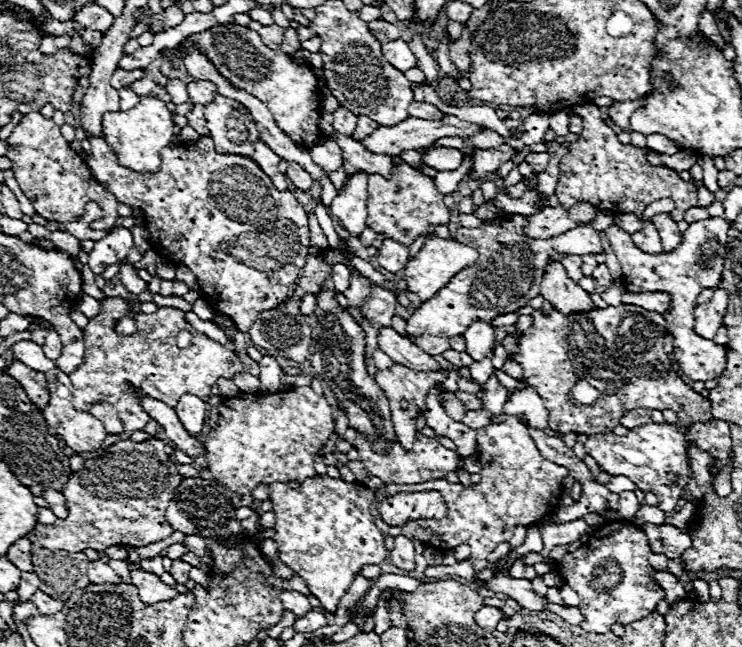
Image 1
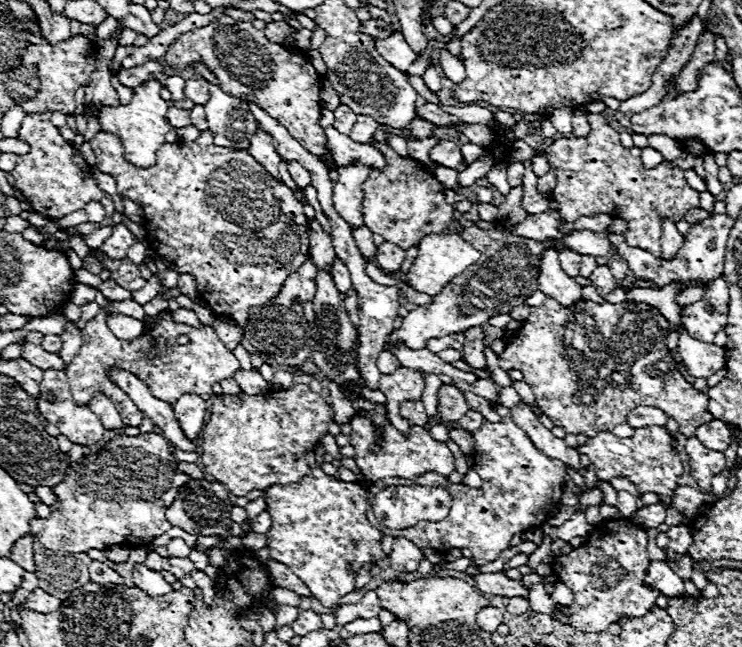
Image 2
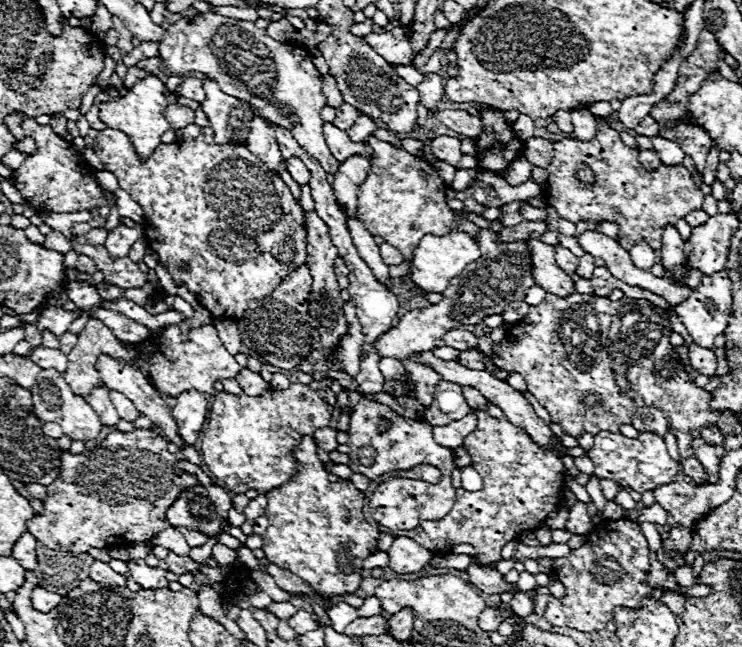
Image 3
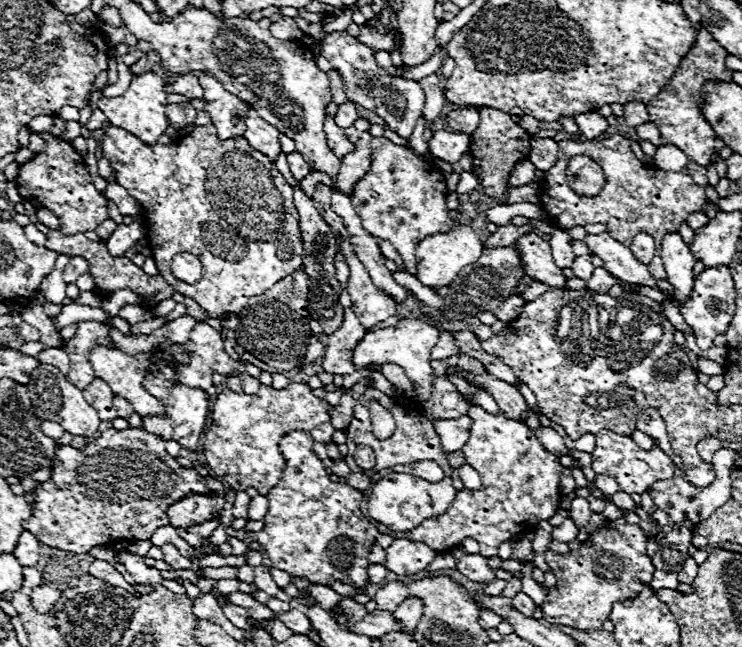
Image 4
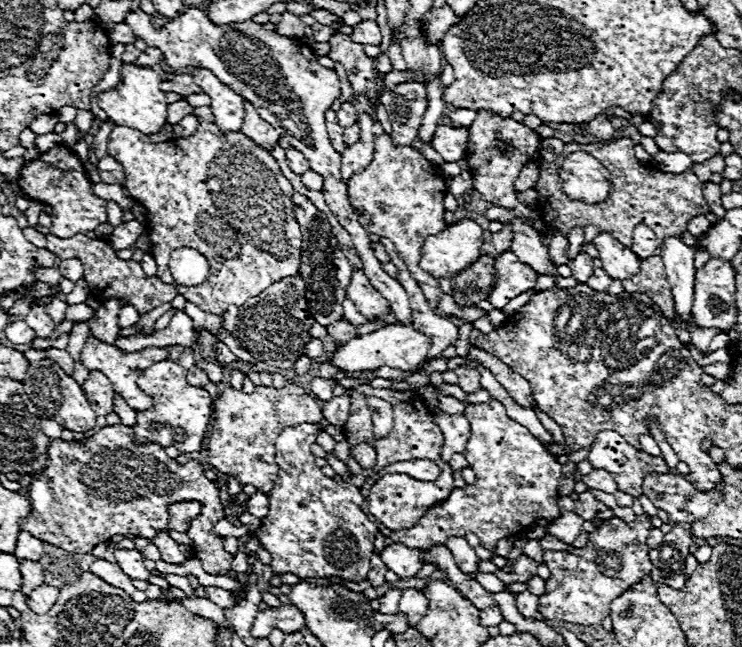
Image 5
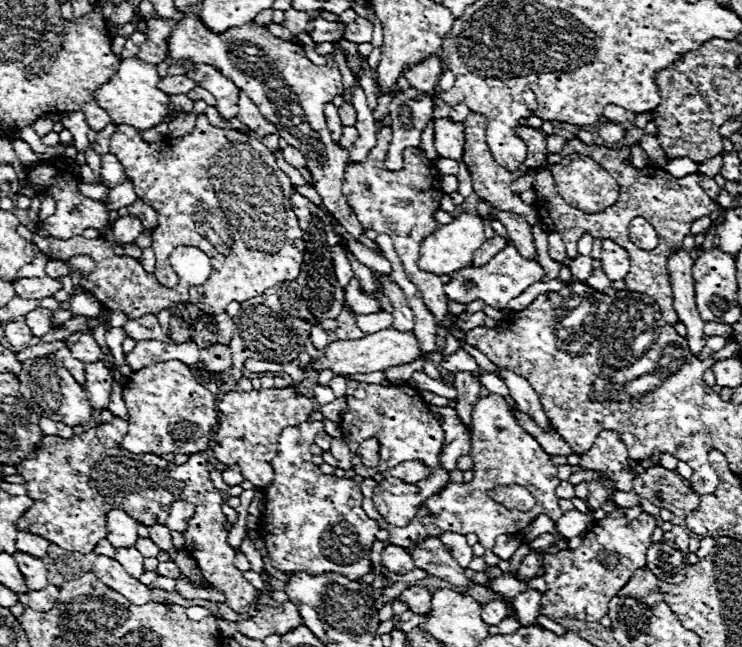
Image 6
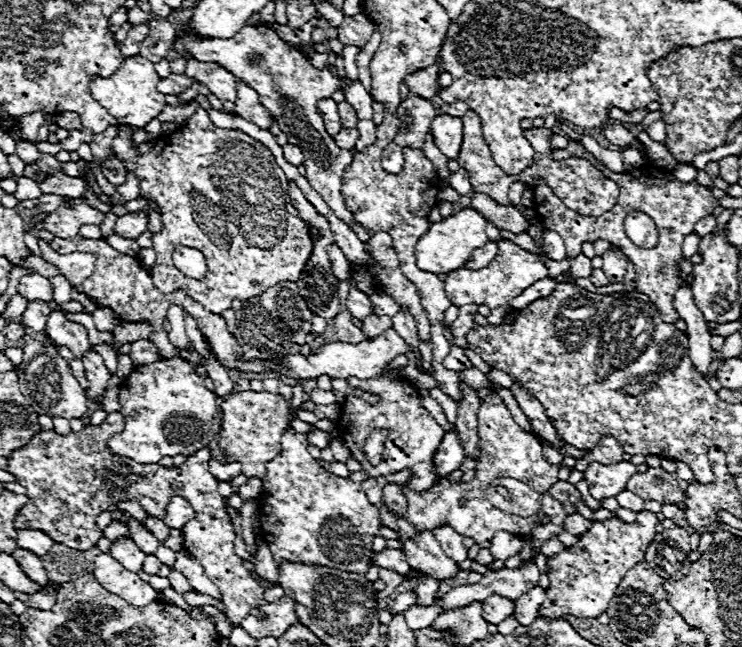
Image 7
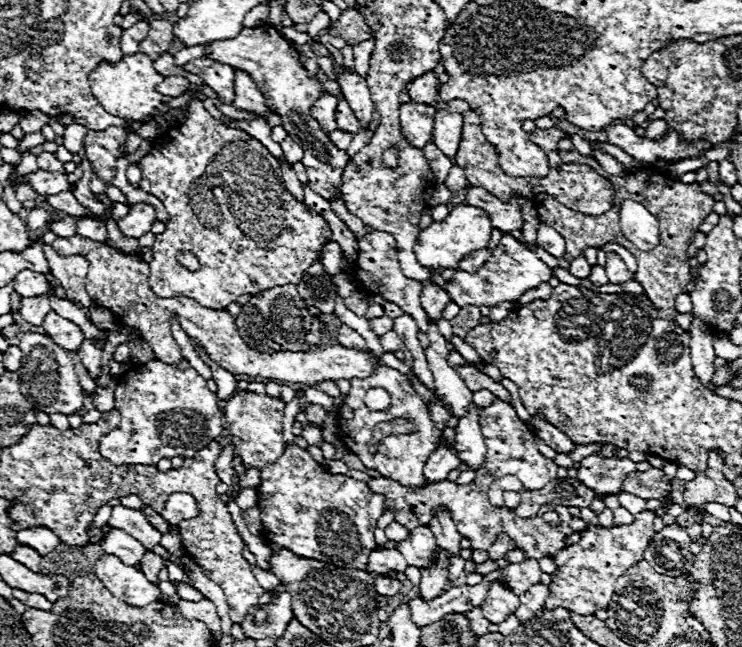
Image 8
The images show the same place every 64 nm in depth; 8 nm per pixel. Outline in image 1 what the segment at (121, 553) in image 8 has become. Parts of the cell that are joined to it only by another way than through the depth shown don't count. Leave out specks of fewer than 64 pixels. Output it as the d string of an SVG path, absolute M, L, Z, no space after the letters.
M140 568L132 570L130 576L132 576L132 584L134 584L134 586L138 588L138 592L140 592L140 600L146 602L146 604L170 600L170 598L174 598L174 596L178 594L172 586L164 584L164 582L160 580L160 576L150 574L150 572L144 572L144 570L140 570Z

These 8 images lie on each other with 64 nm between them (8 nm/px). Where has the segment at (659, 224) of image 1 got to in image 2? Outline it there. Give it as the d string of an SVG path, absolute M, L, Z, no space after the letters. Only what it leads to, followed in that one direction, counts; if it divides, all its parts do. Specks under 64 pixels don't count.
M670 220L662 222L662 258L672 260L682 248L682 234L676 230L676 224Z

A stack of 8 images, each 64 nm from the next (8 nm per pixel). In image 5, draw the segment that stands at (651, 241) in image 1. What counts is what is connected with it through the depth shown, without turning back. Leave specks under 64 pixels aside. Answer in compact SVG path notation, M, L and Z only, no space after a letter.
M618 138L618 140L594 142L594 144L566 143L560 154L560 160L564 160L567 155L577 151L588 152L596 158L610 172L614 188L606 202L586 206L584 202L570 200L562 192L560 182L556 178L558 162L544 166L540 170L540 178L536 184L538 186L536 188L536 192L538 192L536 210L540 212L546 226L550 226L558 232L564 232L564 236L576 226L580 226L580 228L596 226L600 232L614 236L616 240L620 240L624 246L630 248L632 246L630 238L632 238L632 230L636 224L646 224L648 228L654 230L658 242L664 242L668 236L682 236L686 232L690 218L710 212L710 206L702 194L702 184L694 172L668 174L654 166L644 168L634 158L634 142L630 138Z

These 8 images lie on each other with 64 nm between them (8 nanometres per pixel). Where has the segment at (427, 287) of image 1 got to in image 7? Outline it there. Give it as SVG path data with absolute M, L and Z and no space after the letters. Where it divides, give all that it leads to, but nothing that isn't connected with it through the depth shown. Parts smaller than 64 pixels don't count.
M462 208L456 214L440 220L440 222L434 222L416 244L418 266L426 272L432 272L432 274L452 272L452 270L462 268L470 260L472 250L482 248L488 242L486 224L488 224L488 220L480 212L476 212L474 208Z

